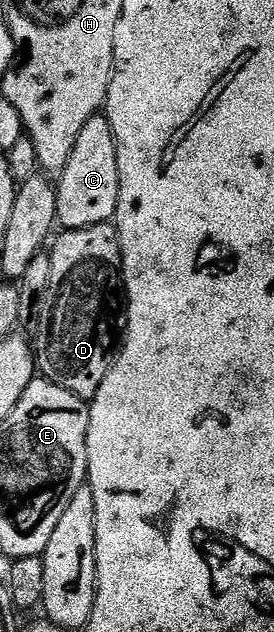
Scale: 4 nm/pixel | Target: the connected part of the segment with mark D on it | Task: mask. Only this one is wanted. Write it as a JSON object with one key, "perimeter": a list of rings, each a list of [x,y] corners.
{"perimeter":[[[112,223],[70,228],[60,234],[61,237],[58,235],[52,241],[53,249],[48,253],[51,258],[51,304],[46,322],[35,333],[35,359],[44,379],[63,386],[63,390],[71,390],[71,394],[89,402],[99,386],[103,386],[103,378],[107,378],[125,339],[127,301],[121,274],[121,243]]]}

